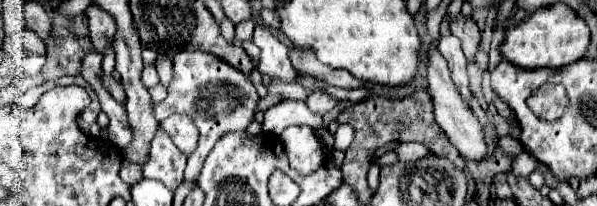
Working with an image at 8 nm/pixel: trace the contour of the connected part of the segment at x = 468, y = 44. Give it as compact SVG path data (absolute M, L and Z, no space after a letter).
M457 18L451 22L451 34L461 40L467 62L473 62L473 58L479 50L479 42L481 42L481 32L479 32L477 24L469 22L467 18Z

